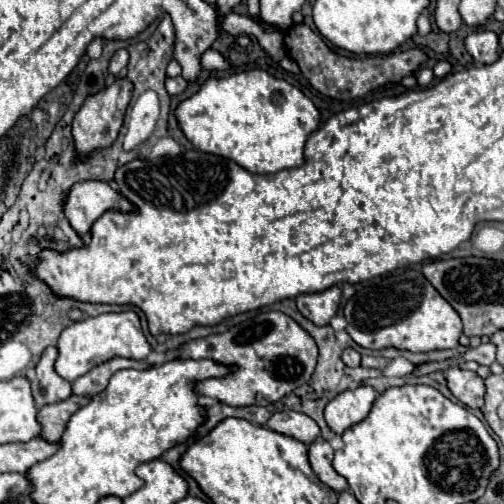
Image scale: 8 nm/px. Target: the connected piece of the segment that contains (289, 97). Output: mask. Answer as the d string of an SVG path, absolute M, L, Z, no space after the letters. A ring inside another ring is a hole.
M246 70L238 74L230 74L226 78L210 76L202 82L196 94L186 98L176 106L176 118L184 136L202 152L212 152L216 156L228 156L248 172L256 174L272 174L280 172L280 168L294 168L304 164L304 140L320 124L320 114L310 98L306 98L298 88L288 84L282 78L274 78L266 70ZM280 94L278 104L272 102L272 96Z

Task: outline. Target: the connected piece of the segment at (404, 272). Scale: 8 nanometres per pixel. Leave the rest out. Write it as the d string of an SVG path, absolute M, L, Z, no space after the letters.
M402 268L360 284L362 288L346 302L346 332L352 340L370 350L394 346L398 350L430 352L440 348L456 348L462 334L458 312L436 292L436 288L416 268Z

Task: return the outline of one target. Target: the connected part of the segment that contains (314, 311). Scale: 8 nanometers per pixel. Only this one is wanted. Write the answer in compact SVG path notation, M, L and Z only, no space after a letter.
M330 286L330 288L322 290L322 292L296 296L296 304L298 304L298 310L300 310L300 314L304 318L314 322L316 326L324 326L336 314L340 298L342 298L340 288L338 286Z

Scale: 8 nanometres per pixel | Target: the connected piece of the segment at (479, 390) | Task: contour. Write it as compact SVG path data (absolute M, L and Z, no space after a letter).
M448 366L444 370L446 374L446 384L462 404L468 408L482 408L484 406L484 380L470 370L462 370L458 366Z

